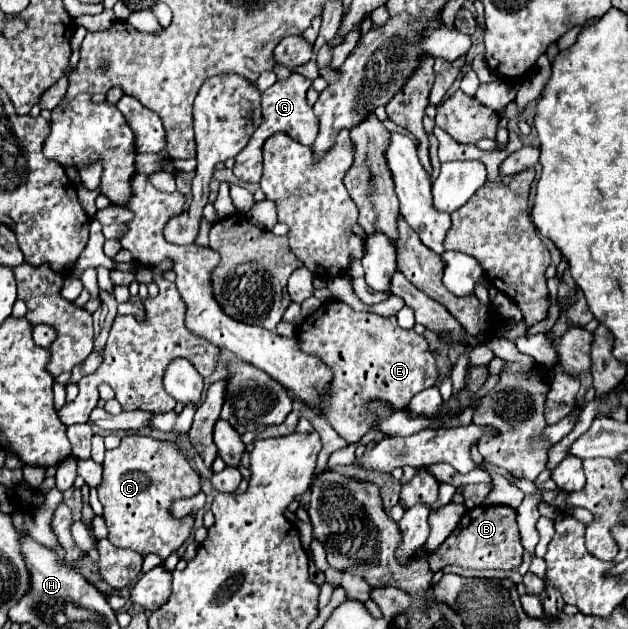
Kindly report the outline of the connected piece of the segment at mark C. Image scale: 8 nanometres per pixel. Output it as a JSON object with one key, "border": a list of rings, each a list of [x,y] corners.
{"border":[[[123,436],[119,448],[105,452],[103,484],[97,488],[105,508],[103,518],[109,528],[109,542],[117,548],[159,554],[163,560],[175,552],[191,534],[193,518],[175,520],[169,514],[171,502],[191,498],[201,492],[201,480],[189,466],[185,452],[171,442],[159,442],[149,436]]]}

